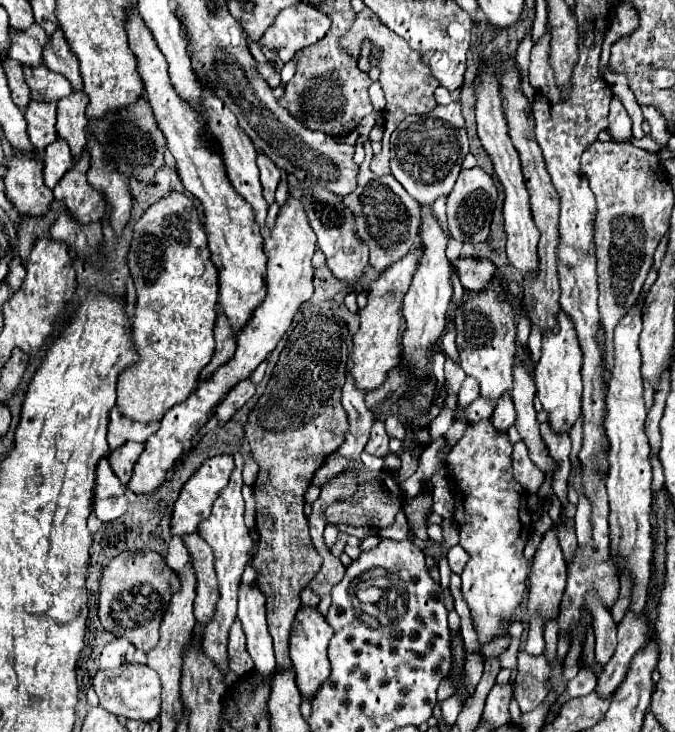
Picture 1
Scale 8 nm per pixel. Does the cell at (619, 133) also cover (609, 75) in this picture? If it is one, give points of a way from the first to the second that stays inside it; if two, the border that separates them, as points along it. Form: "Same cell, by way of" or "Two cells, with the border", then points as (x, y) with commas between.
Two cells, with the border (613, 96), (619, 97), (622, 100), (622, 103), (624, 104), (624, 107), (626, 108), (628, 115), (630, 116), (630, 119), (633, 123), (633, 137)

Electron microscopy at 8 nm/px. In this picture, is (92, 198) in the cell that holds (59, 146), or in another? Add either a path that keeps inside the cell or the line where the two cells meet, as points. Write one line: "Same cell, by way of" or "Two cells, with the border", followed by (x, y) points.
Two cells, with the border (53, 190), (58, 181), (66, 174), (66, 171), (74, 164), (73, 157)

